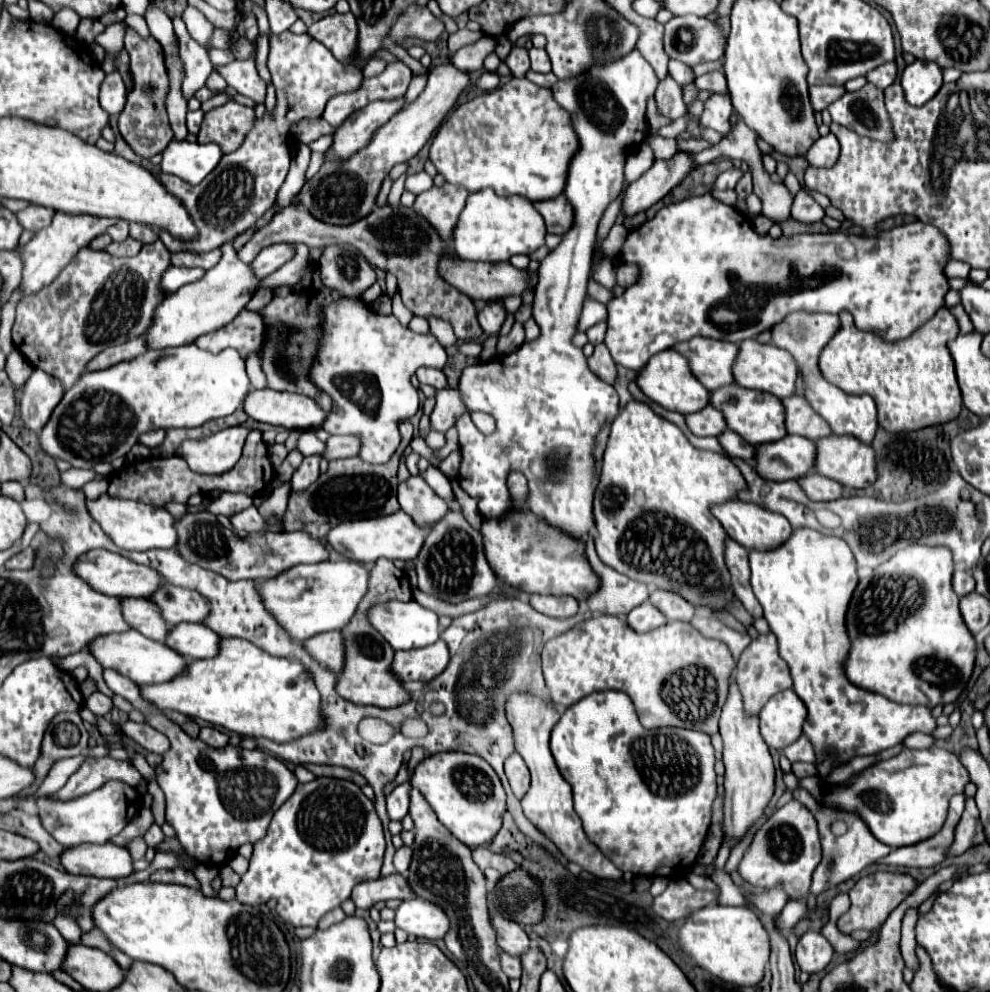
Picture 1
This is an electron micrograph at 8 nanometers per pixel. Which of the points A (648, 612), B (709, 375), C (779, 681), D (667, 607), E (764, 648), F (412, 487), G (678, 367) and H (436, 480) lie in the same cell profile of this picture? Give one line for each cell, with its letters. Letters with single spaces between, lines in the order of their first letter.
A
B
C E
D
F
G
H

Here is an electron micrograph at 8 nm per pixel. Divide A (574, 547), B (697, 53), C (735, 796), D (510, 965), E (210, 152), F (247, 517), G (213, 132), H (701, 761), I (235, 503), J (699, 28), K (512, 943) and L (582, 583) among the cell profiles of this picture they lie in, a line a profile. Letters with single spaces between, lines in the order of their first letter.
A L
B J
C
D
E
F
G
H
I
K

